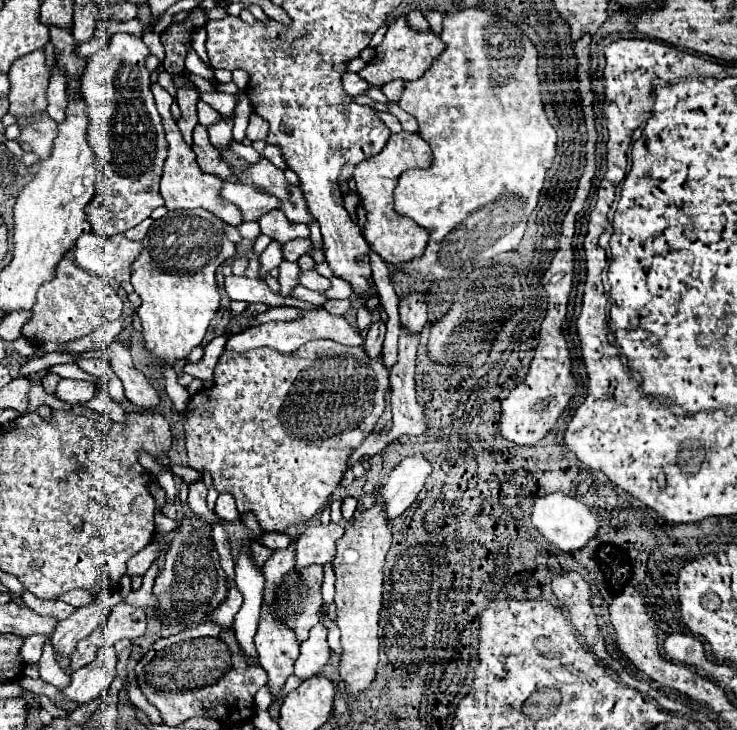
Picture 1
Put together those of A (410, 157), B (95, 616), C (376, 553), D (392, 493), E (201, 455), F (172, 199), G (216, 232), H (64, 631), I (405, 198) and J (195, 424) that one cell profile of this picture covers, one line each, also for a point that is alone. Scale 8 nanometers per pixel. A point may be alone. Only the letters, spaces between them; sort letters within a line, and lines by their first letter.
A
B H
C
D
E J
F
G
I

